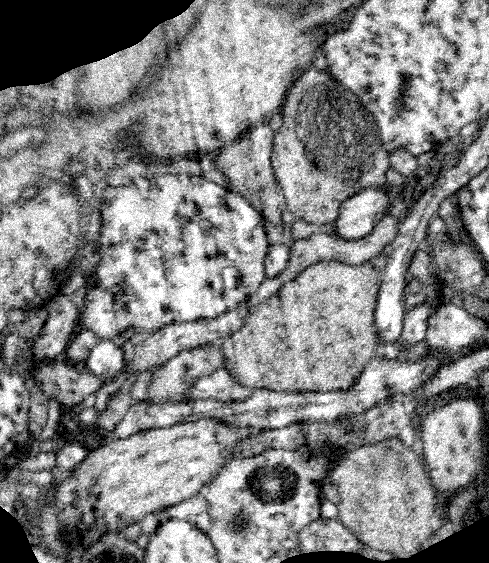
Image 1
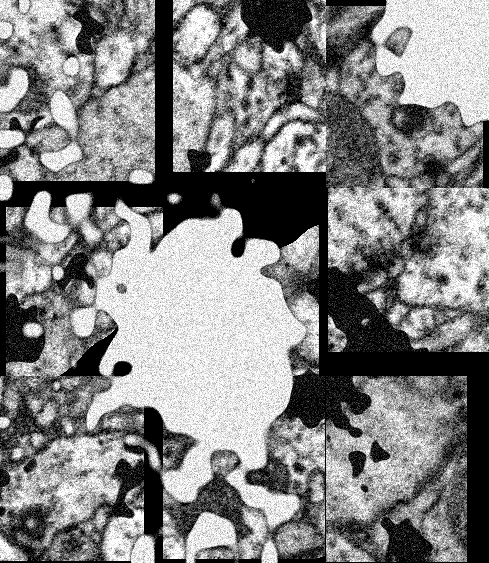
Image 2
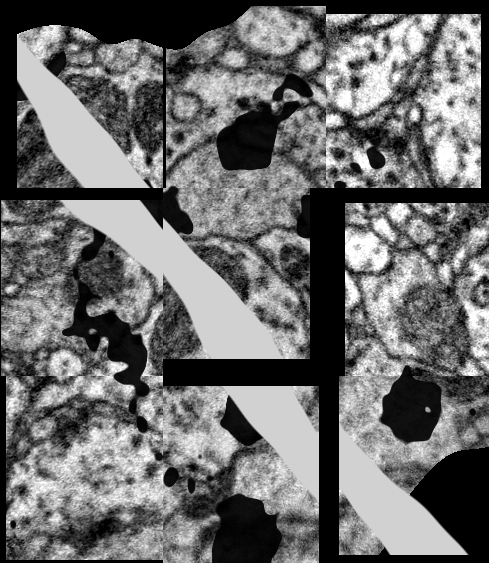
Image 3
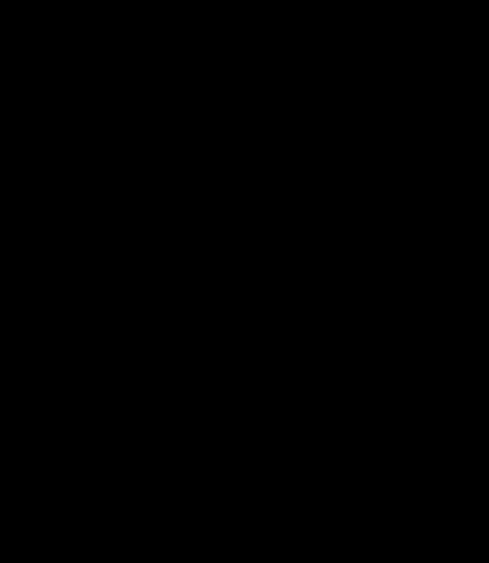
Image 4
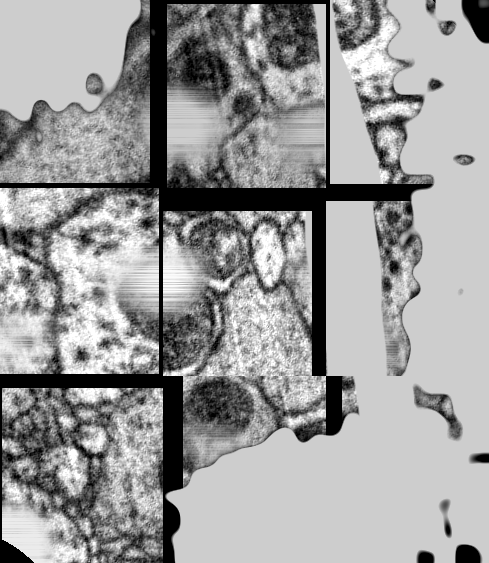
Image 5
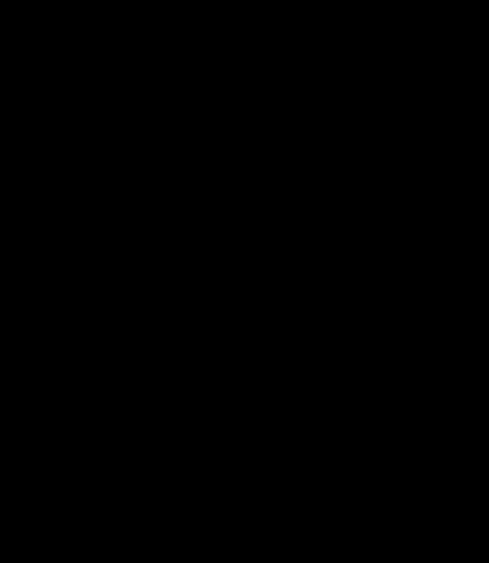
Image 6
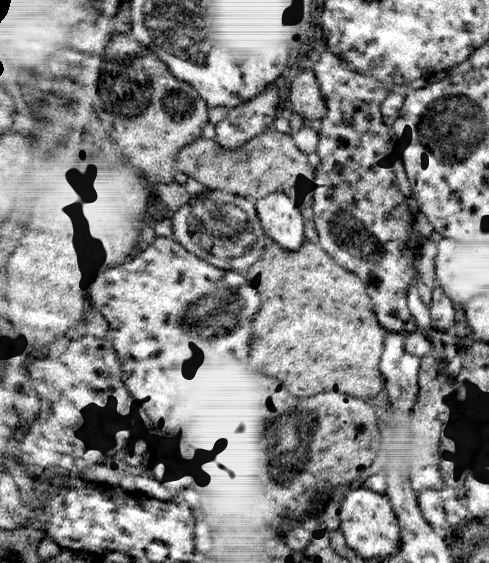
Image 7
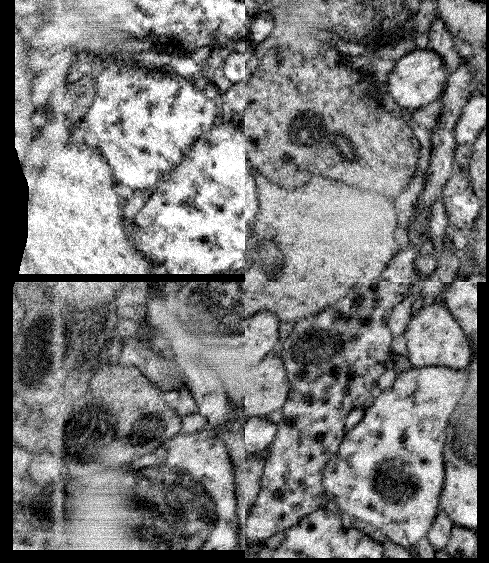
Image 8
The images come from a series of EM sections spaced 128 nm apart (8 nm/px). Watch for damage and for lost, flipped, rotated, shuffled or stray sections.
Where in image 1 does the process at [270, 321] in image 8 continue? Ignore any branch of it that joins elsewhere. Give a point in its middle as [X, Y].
[362, 214]

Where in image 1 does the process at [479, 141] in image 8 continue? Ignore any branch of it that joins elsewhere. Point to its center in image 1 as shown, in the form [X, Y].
[326, 538]

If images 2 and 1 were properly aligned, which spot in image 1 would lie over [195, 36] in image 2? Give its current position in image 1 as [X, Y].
[345, 233]

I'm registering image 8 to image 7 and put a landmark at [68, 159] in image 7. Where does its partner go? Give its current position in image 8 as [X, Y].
[56, 342]

